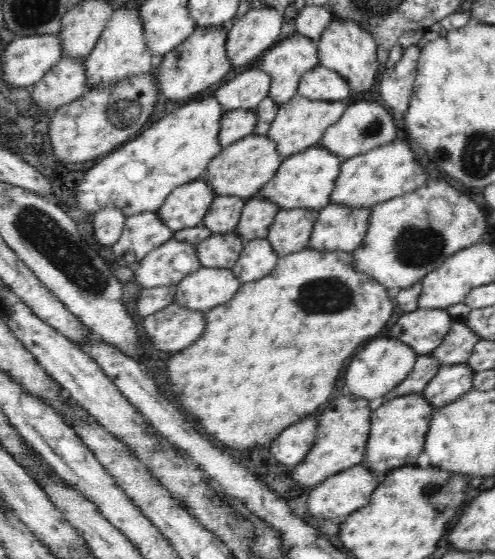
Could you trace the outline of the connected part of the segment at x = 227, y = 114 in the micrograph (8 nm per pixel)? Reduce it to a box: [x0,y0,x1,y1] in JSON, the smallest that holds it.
[219,109,257,149]

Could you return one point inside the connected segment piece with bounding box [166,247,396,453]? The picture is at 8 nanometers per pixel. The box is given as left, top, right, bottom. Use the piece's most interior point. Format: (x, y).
(271, 355)

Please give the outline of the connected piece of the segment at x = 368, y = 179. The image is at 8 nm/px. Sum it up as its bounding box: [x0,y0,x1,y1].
[330,138,426,209]

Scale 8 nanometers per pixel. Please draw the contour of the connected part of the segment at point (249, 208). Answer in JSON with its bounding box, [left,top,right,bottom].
[236,195,280,241]

